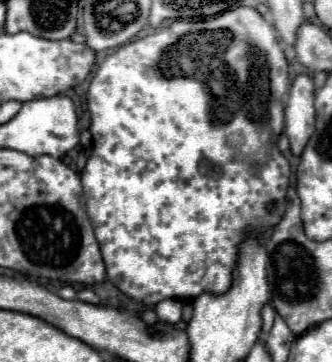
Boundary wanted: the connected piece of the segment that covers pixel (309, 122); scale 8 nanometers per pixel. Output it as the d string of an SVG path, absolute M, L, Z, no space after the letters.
M298 75L290 87L286 103L286 135L290 139L290 149L300 155L304 145L314 133L314 83L310 75Z

